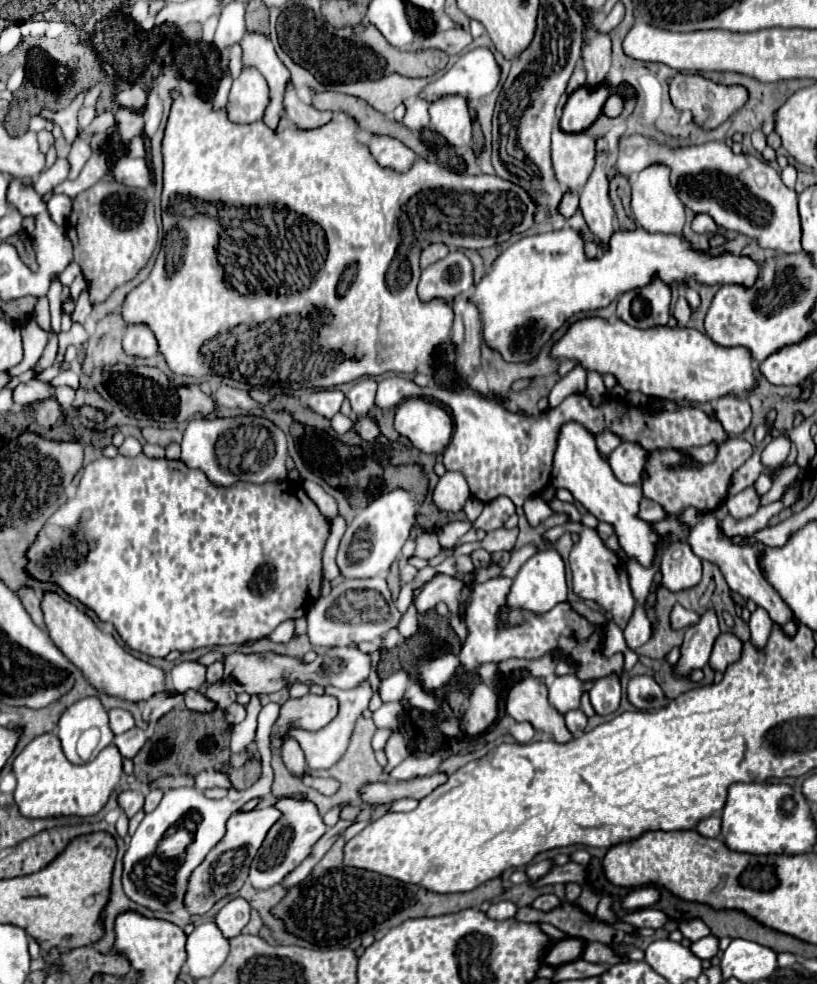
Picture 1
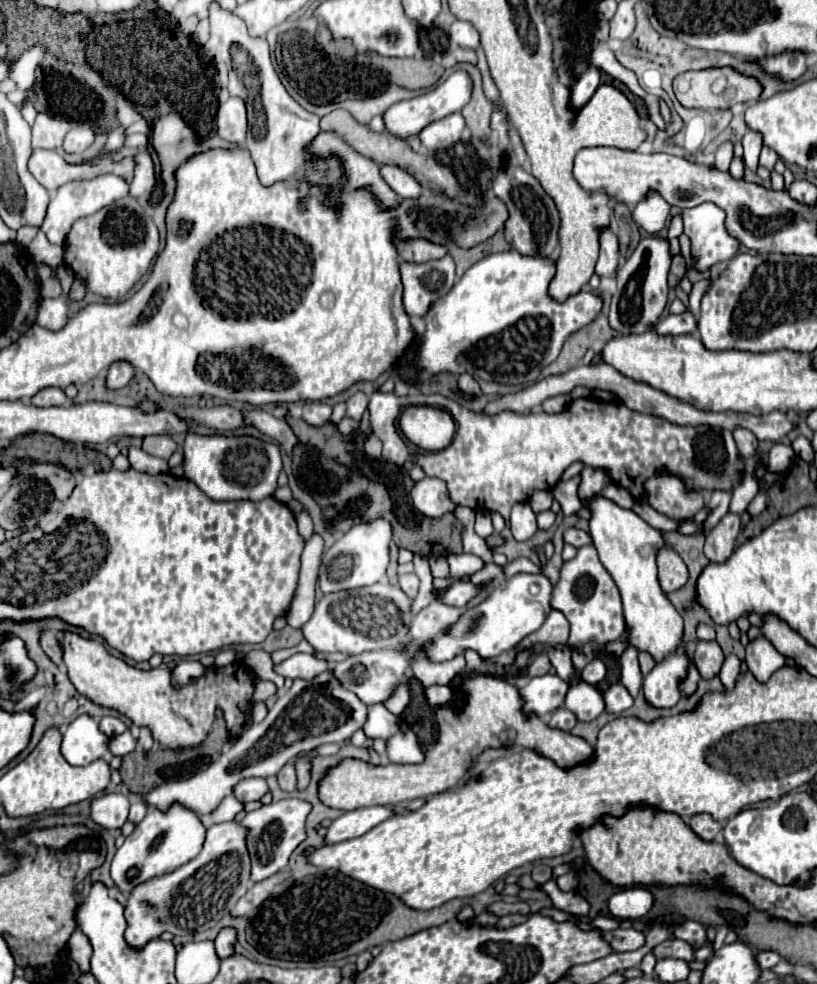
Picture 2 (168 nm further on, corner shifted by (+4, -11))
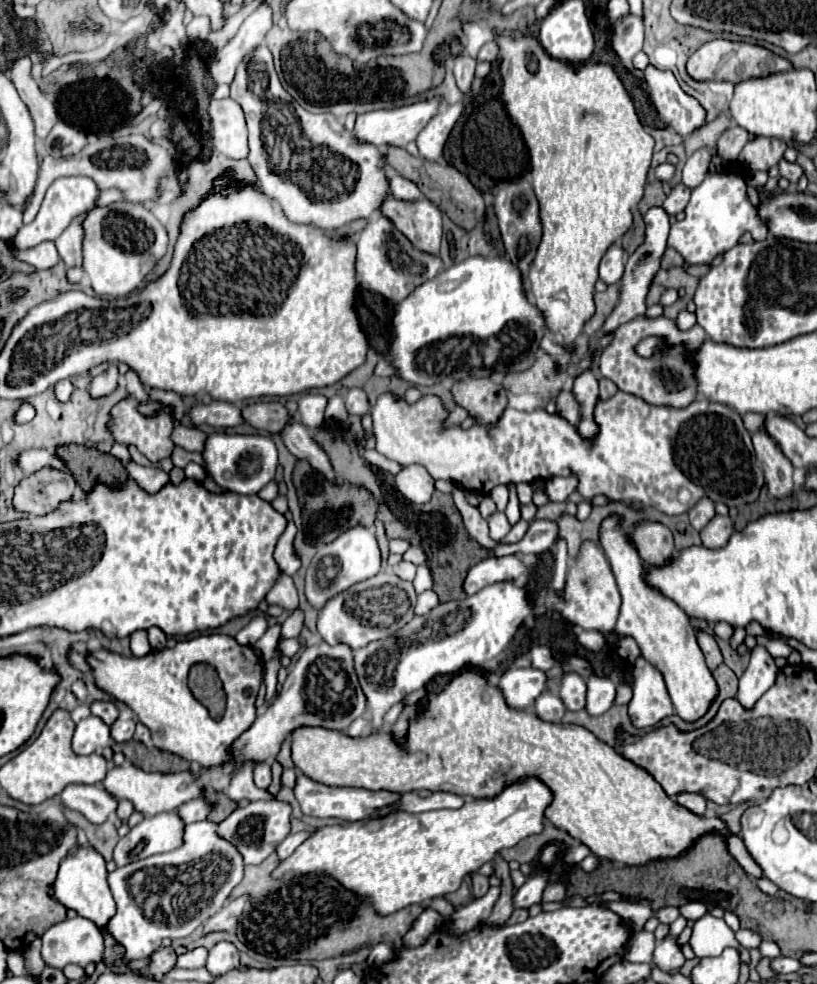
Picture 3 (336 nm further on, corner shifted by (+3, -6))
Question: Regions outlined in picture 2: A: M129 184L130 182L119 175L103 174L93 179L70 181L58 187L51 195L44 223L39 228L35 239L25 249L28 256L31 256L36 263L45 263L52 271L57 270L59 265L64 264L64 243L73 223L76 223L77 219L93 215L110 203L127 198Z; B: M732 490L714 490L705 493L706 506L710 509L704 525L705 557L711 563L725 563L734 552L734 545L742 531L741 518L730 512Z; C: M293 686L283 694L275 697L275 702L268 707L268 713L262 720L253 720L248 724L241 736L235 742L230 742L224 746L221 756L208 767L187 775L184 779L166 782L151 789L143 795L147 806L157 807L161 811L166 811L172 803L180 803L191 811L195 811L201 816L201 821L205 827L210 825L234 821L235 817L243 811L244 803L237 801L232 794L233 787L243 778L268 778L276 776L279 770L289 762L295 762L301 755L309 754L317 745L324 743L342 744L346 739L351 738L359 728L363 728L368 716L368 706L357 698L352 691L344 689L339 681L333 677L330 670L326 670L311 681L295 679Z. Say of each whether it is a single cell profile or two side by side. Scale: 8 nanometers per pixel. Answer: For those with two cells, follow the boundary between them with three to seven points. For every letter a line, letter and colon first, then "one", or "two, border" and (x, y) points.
A: two, border (39, 230), (50, 242), (63, 246)
B: two, border (729, 512), (718, 523), (705, 535)
C: two, border (231, 794), (229, 793), (212, 811), (201, 816)

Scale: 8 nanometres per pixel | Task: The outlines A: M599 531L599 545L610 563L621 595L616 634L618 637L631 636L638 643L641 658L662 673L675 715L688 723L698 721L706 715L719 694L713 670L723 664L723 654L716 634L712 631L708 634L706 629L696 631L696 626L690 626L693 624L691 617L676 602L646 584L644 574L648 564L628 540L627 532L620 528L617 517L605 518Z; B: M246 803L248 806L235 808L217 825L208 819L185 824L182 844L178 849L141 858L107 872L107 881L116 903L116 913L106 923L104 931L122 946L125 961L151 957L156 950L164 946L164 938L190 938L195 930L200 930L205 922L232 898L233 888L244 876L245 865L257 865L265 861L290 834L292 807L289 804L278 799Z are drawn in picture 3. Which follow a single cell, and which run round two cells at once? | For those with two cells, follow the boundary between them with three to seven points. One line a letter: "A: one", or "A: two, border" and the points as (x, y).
A: two, border (697, 631), (697, 643), (704, 656), (705, 664), (712, 671)
B: two, border (217, 825), (215, 828), (216, 832), (235, 847), (245, 864)

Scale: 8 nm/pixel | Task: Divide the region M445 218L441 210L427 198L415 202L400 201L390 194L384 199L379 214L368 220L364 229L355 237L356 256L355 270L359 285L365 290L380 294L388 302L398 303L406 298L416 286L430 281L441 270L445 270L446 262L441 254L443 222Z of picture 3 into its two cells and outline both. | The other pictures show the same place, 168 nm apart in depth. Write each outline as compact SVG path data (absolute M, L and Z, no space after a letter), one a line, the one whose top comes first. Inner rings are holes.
M390 194L384 199L379 214L387 216L413 246L433 254L442 254L443 222L441 210L427 198L415 202L400 201Z
M381 214L368 220L364 229L354 237L355 270L359 285L374 294L380 294L381 298L391 303L400 302L416 286L430 281L447 266L442 256L433 256L414 247L412 242L390 221L390 218Z

